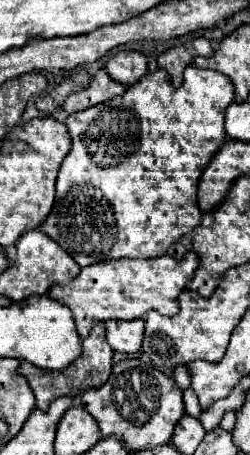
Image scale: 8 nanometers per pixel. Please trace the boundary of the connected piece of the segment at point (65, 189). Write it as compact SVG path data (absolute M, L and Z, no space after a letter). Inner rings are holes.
M188 66L184 70L184 82L182 82L182 86L174 88L170 84L168 74L160 68L156 72L148 72L146 76L142 76L142 80L132 84L122 96L112 98L112 100L108 100L104 104L96 104L94 108L86 108L86 110L68 114L66 128L68 128L70 138L72 138L72 150L68 152L68 156L64 158L64 162L60 166L58 180L56 180L56 202L52 206L52 212L48 214L44 224L40 226L40 230L44 234L48 234L52 240L56 240L82 268L90 266L90 264L96 264L96 262L110 260L110 258L154 258L154 256L166 254L166 250L182 234L190 232L202 220L202 212L200 212L198 202L196 202L196 184L198 184L198 178L200 178L202 170L210 162L210 158L218 152L218 148L226 140L224 112L226 112L226 108L228 108L228 104L232 100L234 100L234 86L232 86L230 78L226 78L224 74L220 74L216 70L204 70L204 68Z

